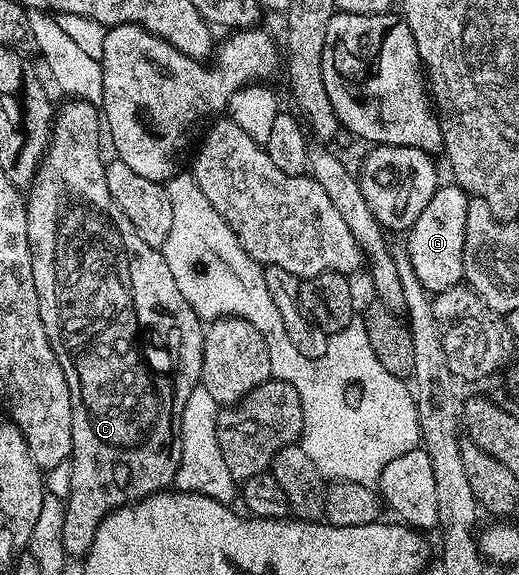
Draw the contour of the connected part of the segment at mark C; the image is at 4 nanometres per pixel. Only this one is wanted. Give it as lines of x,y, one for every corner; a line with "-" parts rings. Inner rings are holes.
69,98
66,104
56,109
53,118
53,135
49,137
49,148
33,184
27,189
25,209
27,210
27,238
31,250
31,270
35,278
35,294
39,298
39,318
43,318
43,330
47,330
51,350
55,350
55,358
67,378
67,386
71,390
71,438
73,439
73,454
71,465
73,473
69,476
69,496
65,505
65,551
70,557
84,557
89,551
95,532
109,513
123,507
124,504
134,504
145,496
153,496
156,492
164,492
177,479
179,462
181,461
181,419
187,406
187,398
191,398
191,390
201,383
203,370
203,321
190,308
187,298
179,294
179,286
175,286
175,278
171,278
171,269
165,261
164,251
147,246
139,236
139,230
119,210
119,202
111,198
111,190
107,188
106,157
101,157
101,136
103,140
103,116
98,105
87,100

